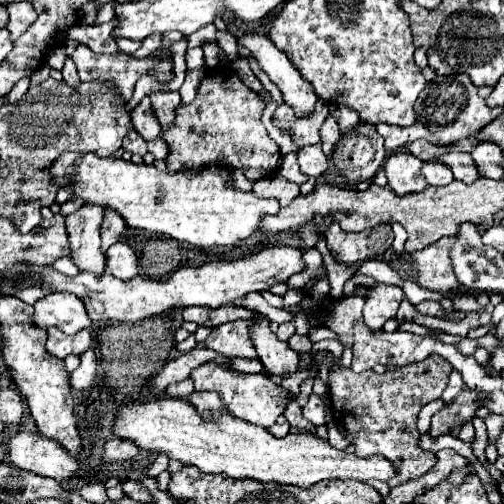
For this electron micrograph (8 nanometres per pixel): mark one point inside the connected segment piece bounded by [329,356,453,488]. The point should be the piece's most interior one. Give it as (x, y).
(388, 428)

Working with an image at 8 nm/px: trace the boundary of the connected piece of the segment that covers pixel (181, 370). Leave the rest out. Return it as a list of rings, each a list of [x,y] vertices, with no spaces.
[[[197,346],[197,348],[193,348],[191,352],[181,354],[181,356],[177,356],[177,358],[169,360],[169,362],[165,364],[165,368],[159,370],[157,378],[151,380],[151,392],[153,392],[153,394],[165,392],[165,388],[167,388],[169,384],[185,380],[185,378],[191,374],[191,370],[195,370],[195,368],[199,368],[201,364],[207,364],[207,362],[229,364],[229,358],[223,356],[223,354],[219,354],[219,352],[215,352],[215,350]]]

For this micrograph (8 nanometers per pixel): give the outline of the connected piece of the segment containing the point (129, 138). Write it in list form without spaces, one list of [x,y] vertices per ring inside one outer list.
[[[131,130],[131,132],[127,132],[127,136],[123,138],[123,150],[145,156],[145,154],[147,154],[147,144],[145,144],[145,140],[143,140],[135,130]]]

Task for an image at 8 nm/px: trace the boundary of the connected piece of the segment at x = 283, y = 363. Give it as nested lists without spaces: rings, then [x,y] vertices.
[[[251,310],[249,336],[257,350],[259,360],[265,364],[265,370],[269,374],[279,374],[281,378],[287,378],[297,370],[299,354],[295,350],[291,350],[287,342],[281,342],[271,332],[269,320],[263,314],[259,314],[257,310]]]

